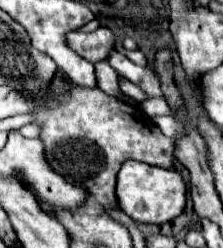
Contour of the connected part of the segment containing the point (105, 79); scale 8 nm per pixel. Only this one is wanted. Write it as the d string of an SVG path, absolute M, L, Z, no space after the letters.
M101 61L95 64L98 87L110 96L117 97L123 94L119 89L118 73L112 69L108 62Z

